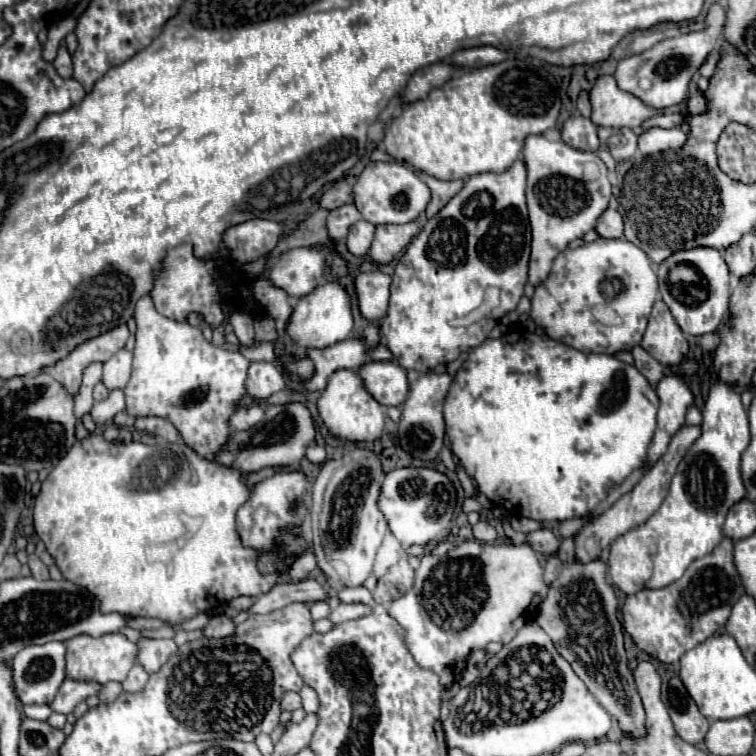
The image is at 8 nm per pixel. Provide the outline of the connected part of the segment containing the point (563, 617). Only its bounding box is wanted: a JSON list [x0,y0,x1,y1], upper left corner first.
[535,559,645,739]

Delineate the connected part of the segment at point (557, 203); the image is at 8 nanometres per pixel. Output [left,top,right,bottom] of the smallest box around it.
[523,135,611,287]

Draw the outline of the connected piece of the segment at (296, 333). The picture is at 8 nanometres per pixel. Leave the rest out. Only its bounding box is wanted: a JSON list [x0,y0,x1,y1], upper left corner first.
[287,281,353,349]

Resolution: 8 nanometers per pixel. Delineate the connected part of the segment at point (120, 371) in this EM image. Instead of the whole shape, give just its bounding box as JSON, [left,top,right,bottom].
[103,349,133,391]

